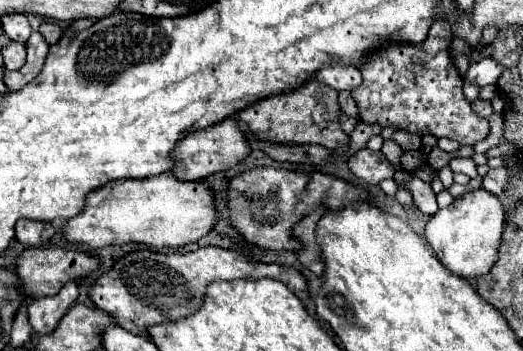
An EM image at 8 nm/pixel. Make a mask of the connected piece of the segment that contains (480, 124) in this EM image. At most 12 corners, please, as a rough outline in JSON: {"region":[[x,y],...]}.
{"region":[[437,19],[357,65],[363,123],[475,145],[473,113]]}

